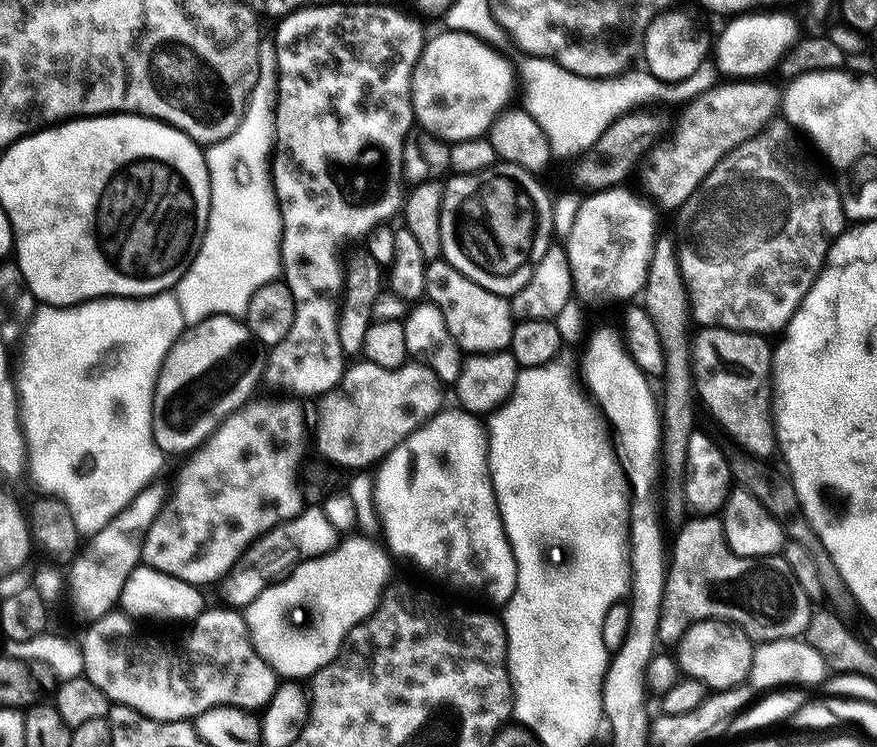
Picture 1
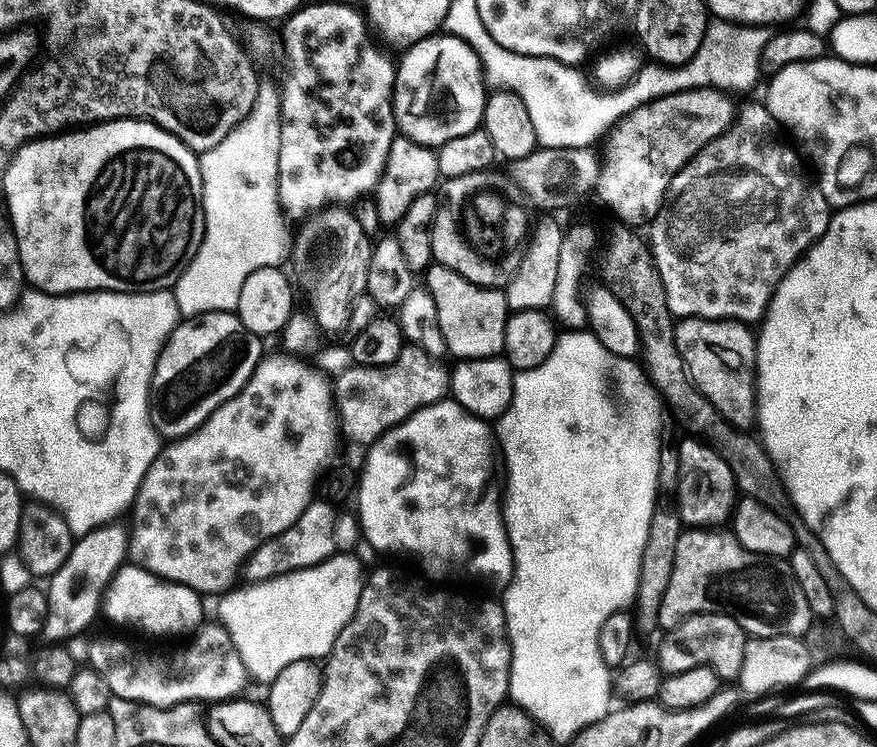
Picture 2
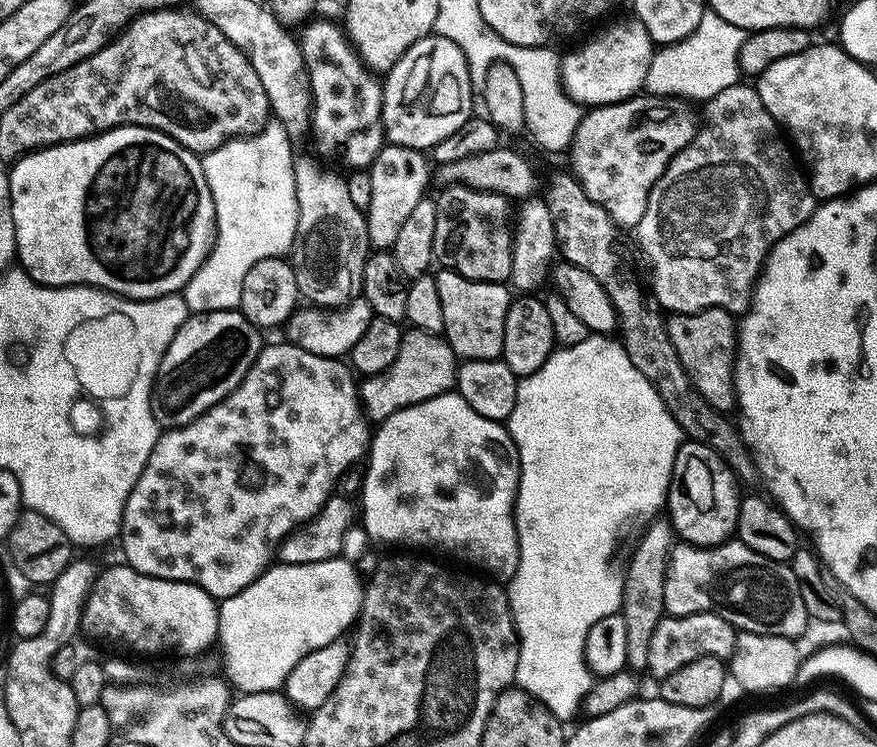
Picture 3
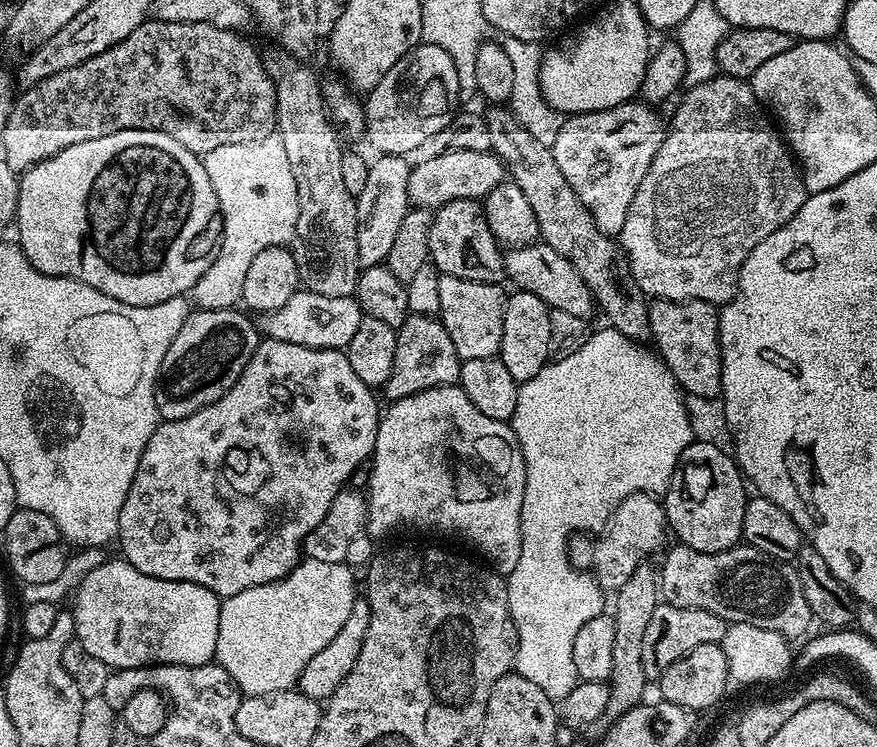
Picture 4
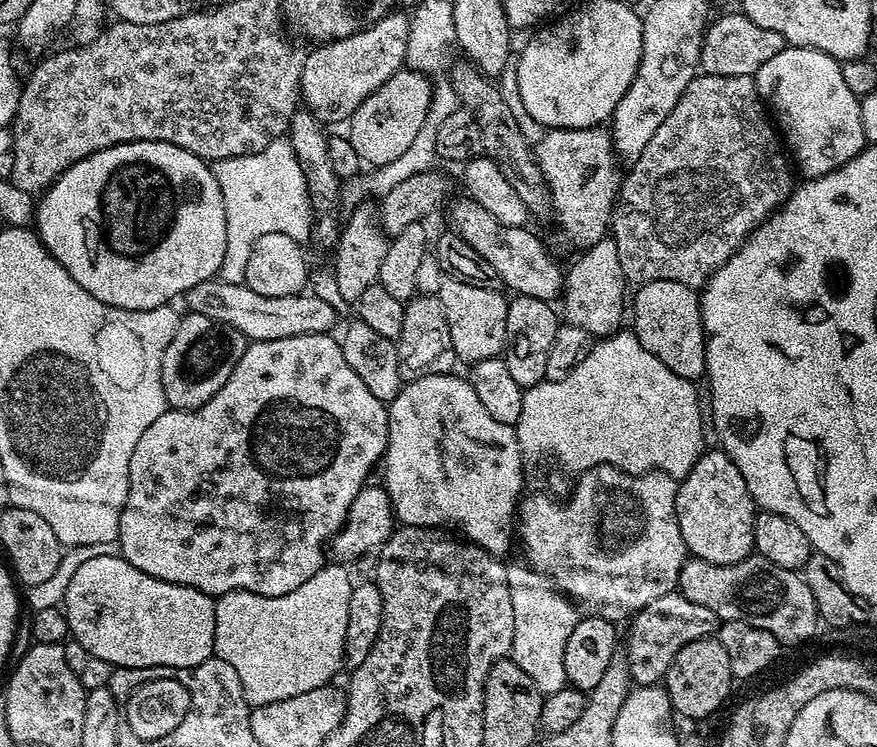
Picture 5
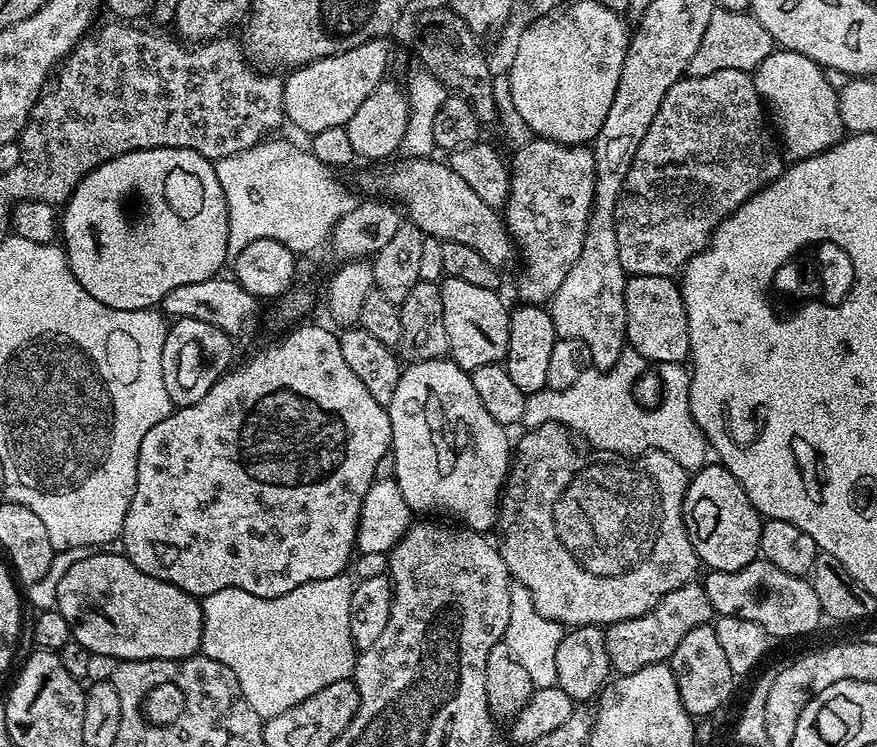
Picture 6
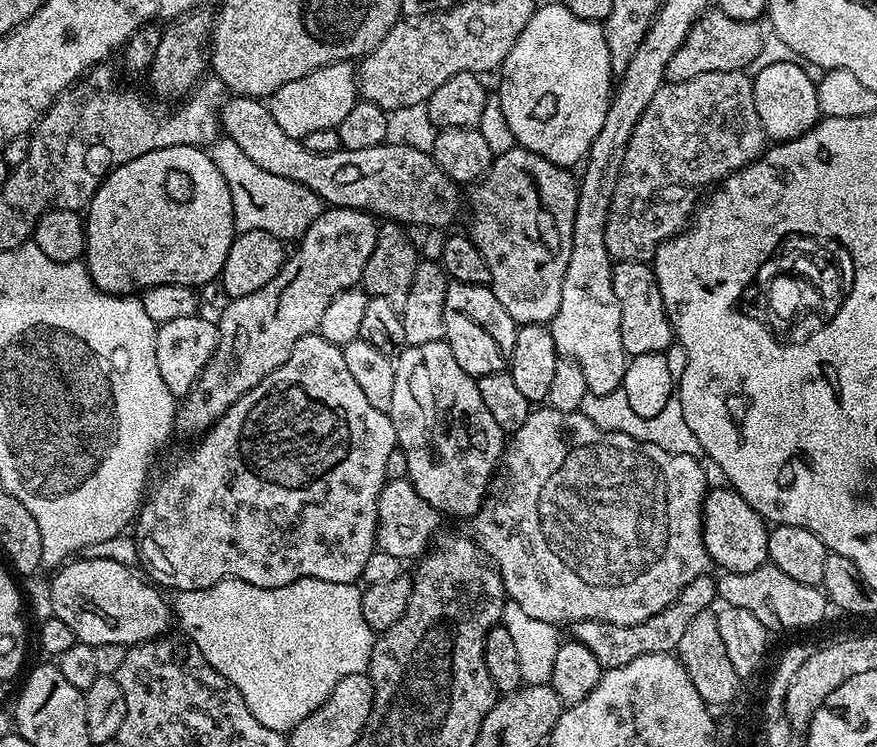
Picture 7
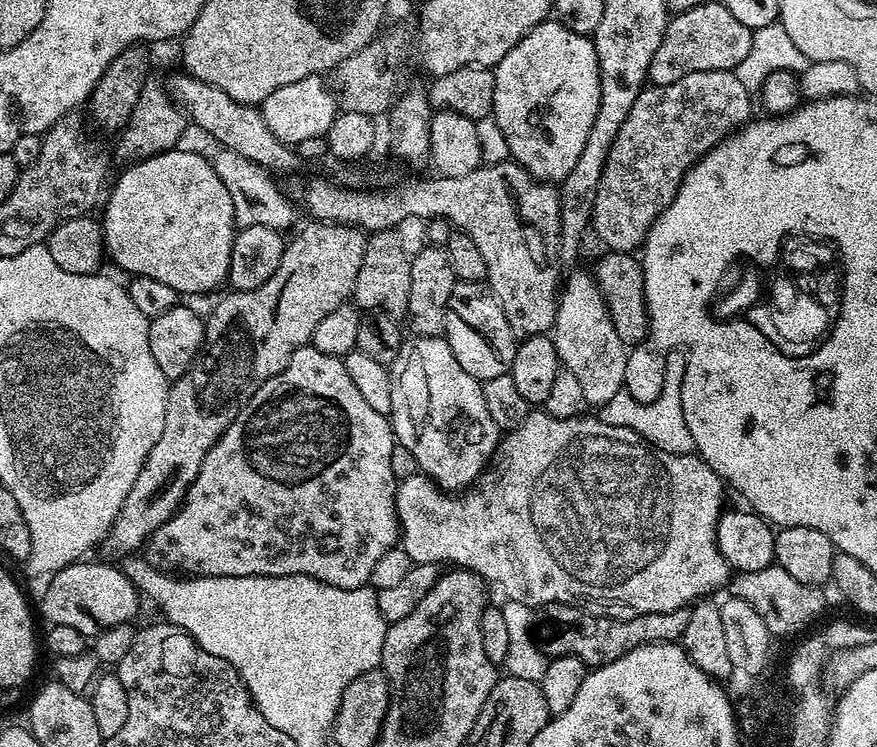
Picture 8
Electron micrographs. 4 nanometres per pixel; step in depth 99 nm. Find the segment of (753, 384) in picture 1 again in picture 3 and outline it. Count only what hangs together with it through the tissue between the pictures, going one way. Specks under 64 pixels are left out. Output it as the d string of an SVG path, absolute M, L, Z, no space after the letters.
M708 308L704 312L677 312L667 317L670 342L678 350L678 358L702 398L725 414L737 407L736 355L738 353L738 324L733 313L725 308Z

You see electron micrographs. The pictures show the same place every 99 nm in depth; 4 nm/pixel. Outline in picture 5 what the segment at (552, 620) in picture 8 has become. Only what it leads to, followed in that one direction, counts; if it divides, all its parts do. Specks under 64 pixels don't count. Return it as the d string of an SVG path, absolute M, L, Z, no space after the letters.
M678 590L650 602L647 608L635 613L631 620L632 629L628 632L626 645L628 669L633 681L640 686L659 685L668 673L670 662L674 662L674 654L678 654L682 646L690 646L690 642L712 636L718 628L714 610L692 602Z

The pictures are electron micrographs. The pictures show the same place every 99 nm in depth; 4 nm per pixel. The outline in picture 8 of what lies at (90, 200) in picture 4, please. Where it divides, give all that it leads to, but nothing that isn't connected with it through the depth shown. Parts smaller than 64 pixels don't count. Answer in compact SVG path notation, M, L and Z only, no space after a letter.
M180 151L160 152L148 160L133 163L125 167L128 169L117 178L116 185L114 180L112 193L110 188L103 205L106 256L133 277L156 278L172 286L179 294L212 292L227 281L230 270L230 254L238 231L234 202L230 202L230 193L226 191L222 178L218 178L209 157Z

